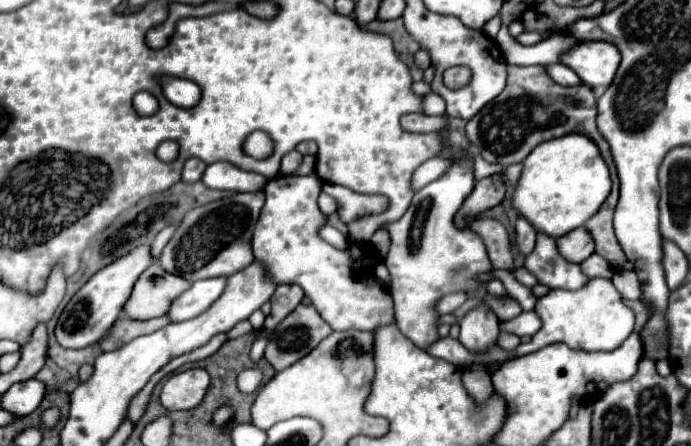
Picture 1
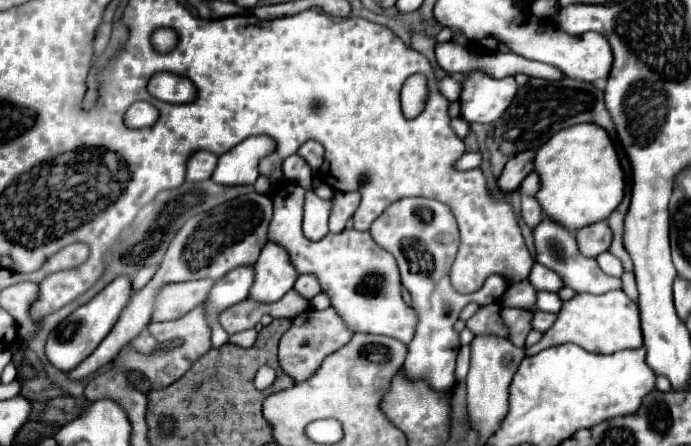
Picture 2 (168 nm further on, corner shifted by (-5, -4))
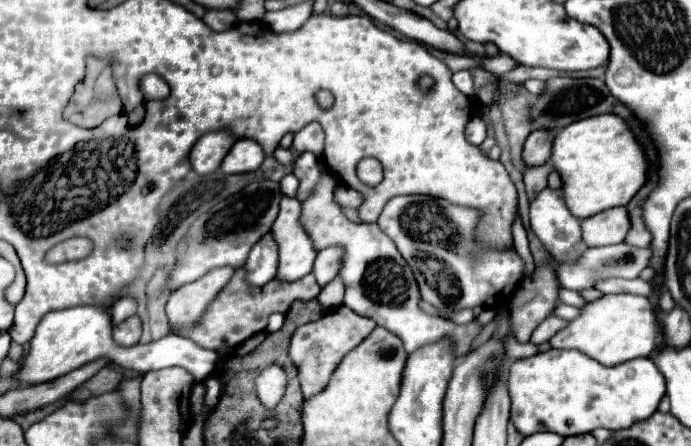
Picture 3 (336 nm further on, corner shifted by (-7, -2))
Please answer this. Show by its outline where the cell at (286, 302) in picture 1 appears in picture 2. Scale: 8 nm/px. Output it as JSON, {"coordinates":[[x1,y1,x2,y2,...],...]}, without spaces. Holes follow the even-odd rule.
{"coordinates":[[300,275,294,283,294,291,310,301,314,295,320,293,320,287,318,287,318,281,314,279,314,275]]}

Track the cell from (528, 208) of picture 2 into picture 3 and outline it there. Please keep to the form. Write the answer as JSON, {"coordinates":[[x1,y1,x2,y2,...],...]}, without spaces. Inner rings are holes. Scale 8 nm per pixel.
{"coordinates":[[544,163,540,167,532,167,524,171,524,183,526,183,526,193,528,197,536,197,536,193,540,193,540,189,544,189,548,185,548,175,554,171,554,167,550,163]]}

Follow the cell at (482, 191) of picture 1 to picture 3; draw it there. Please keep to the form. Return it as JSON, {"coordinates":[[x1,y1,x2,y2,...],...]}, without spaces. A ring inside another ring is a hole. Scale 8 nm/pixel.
{"coordinates":[[548,129,532,131,524,145,524,163,528,167,546,163,552,155,552,141,554,141,554,131]]}

